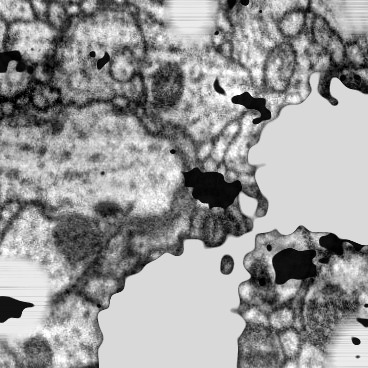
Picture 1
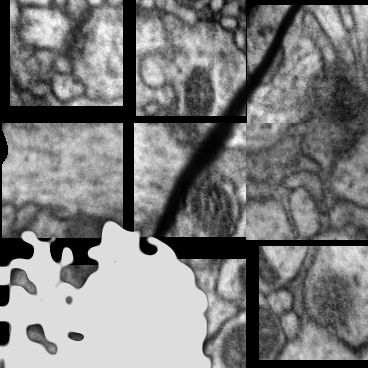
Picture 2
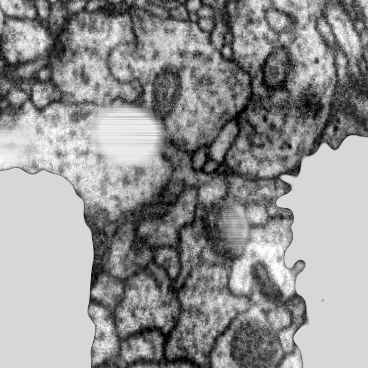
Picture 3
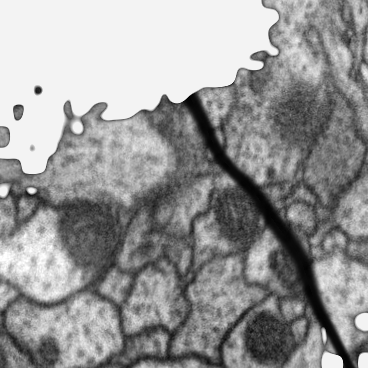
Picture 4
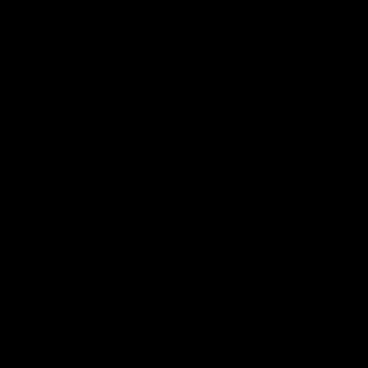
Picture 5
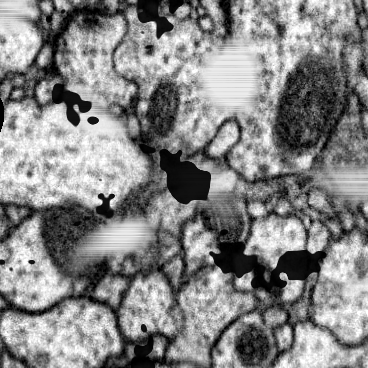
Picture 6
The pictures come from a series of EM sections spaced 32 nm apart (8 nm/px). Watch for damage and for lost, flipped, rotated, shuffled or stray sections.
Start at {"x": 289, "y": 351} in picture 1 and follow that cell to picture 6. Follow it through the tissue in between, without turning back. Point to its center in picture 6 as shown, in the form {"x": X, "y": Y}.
{"x": 284, "y": 335}

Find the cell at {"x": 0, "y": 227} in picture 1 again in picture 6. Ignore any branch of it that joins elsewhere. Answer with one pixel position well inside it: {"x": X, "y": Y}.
{"x": 16, "y": 216}

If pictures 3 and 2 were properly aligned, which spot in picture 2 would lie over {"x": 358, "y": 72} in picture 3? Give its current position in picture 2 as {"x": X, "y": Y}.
{"x": 347, "y": 67}

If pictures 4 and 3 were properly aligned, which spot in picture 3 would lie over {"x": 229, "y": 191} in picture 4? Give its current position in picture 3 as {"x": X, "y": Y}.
{"x": 215, "y": 201}

